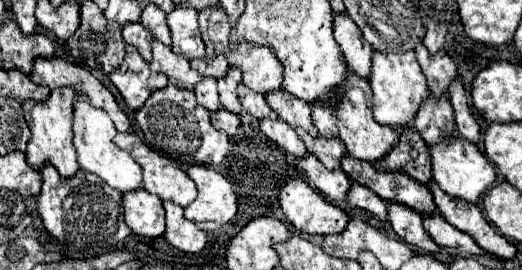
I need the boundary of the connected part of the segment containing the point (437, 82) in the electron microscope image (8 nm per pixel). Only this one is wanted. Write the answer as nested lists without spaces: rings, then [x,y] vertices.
[[[419,41],[419,45],[415,47],[415,53],[417,53],[423,75],[427,77],[427,85],[429,85],[431,93],[433,95],[447,93],[449,81],[457,75],[457,65],[447,55],[447,51],[441,49],[437,53],[429,53],[423,45],[423,41]]]

